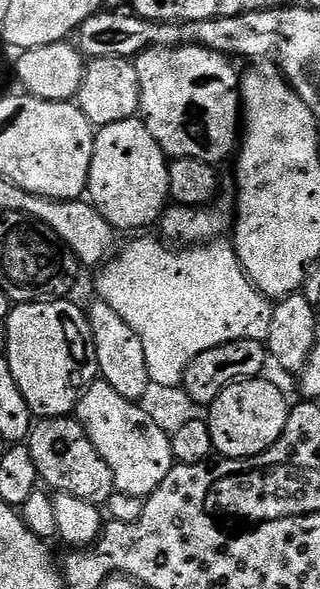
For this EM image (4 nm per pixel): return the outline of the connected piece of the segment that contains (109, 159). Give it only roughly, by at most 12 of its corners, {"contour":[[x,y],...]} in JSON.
{"contour":[[141,119],[97,129],[88,200],[115,230],[157,225],[170,165]]}

